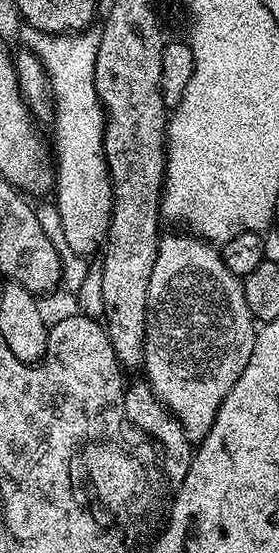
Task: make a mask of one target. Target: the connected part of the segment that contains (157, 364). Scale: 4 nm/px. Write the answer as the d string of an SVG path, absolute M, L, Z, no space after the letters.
M190 233L183 235L164 234L159 240L159 252L157 261L153 265L153 277L149 277L149 301L147 302L147 340L143 343L143 367L147 375L146 382L151 384L155 391L155 396L167 406L167 410L174 415L175 420L183 426L188 438L192 441L204 439L217 417L217 409L221 407L221 401L237 385L237 377L245 373L245 365L249 365L249 357L253 353L253 345L257 334L257 323L251 314L249 305L245 301L245 293L240 276L229 273L225 269L225 261L221 261L219 256L219 247L207 242L206 239L200 239L199 236Z

